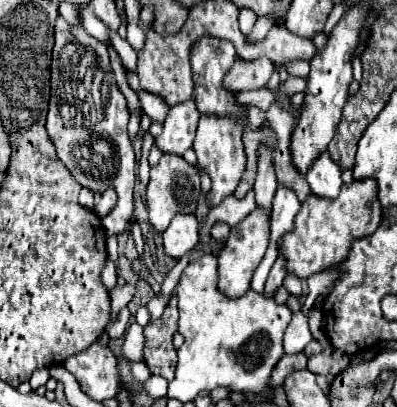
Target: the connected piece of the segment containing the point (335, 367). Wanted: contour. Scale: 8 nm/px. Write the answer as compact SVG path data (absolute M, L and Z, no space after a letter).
M327 347L319 355L311 355L307 361L307 369L311 373L325 375L325 377L339 375L347 365L349 365L349 357L343 355L341 351L335 351L333 347Z

